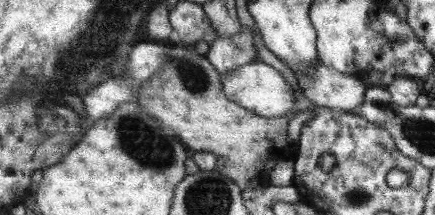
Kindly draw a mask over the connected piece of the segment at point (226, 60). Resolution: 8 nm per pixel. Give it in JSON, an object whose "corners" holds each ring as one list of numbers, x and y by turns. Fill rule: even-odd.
{"corners":[[240,26,240,34,235,36,221,38,215,34,212,40,209,40,205,58,209,59,220,76,235,70,238,66,257,61,251,31]]}

